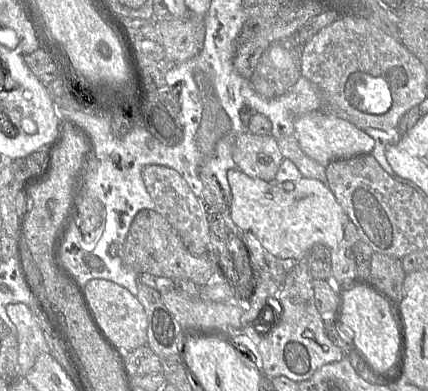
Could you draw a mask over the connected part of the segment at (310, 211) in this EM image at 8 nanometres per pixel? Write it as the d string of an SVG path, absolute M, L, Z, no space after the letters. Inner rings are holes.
M239 169L228 170L227 178L232 193L229 211L235 225L243 232L252 232L269 253L286 264L304 260L309 248L314 244L322 244L331 250L343 244L344 225L349 218L329 187L321 181L301 177L295 182L292 191L286 191L275 181L266 182L252 178Z

